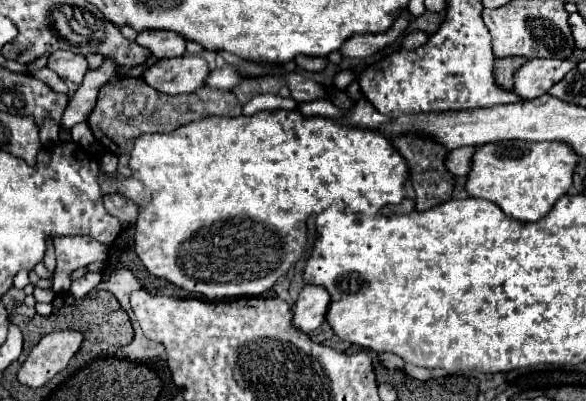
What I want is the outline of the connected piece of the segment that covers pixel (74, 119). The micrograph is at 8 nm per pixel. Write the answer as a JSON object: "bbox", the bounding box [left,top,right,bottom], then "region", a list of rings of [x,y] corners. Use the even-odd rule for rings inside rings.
{"bbox":[62,59,114,129],"region":[[[104,59],[102,67],[98,71],[88,71],[82,85],[78,87],[78,91],[74,93],[74,97],[70,99],[62,123],[70,129],[76,123],[84,123],[88,119],[88,115],[92,113],[94,105],[96,105],[96,95],[98,95],[98,87],[108,83],[110,77],[114,75],[112,63],[108,59]]]}

